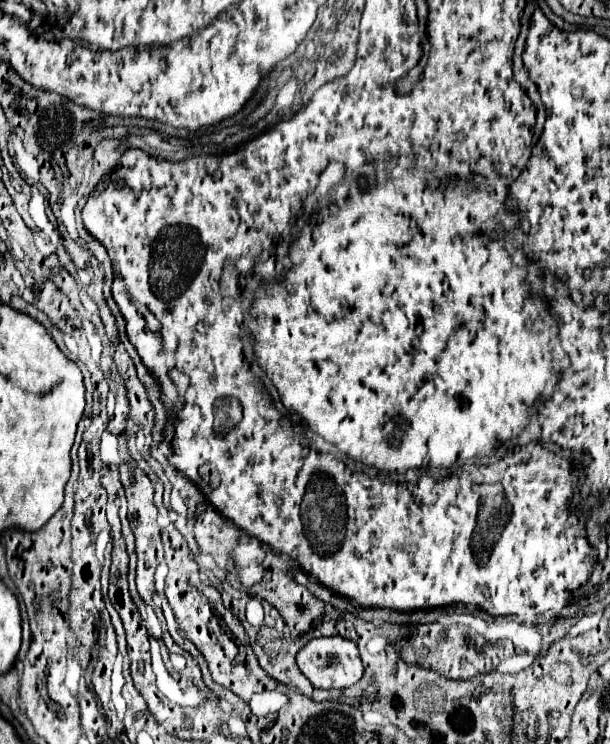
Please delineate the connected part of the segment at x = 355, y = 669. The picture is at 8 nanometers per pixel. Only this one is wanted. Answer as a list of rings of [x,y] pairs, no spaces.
[[[319,636],[307,642],[297,654],[297,666],[311,680],[315,688],[327,688],[327,690],[331,688],[343,690],[355,684],[363,676],[363,664],[361,664],[357,644],[341,636]]]

